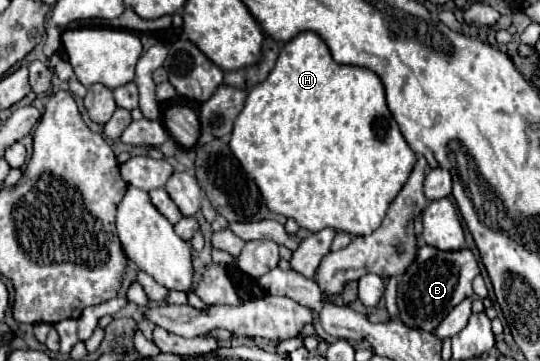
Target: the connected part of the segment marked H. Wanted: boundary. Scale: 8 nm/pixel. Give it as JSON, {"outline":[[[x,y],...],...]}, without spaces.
{"outline":[[[303,31],[297,37],[293,37],[289,43],[285,43],[281,53],[279,53],[279,57],[277,57],[275,69],[269,73],[269,77],[263,83],[255,85],[249,91],[245,107],[239,113],[239,117],[235,119],[235,127],[233,127],[233,133],[231,133],[229,147],[231,147],[233,155],[239,159],[241,167],[245,169],[245,173],[249,173],[249,177],[253,177],[253,181],[257,181],[257,187],[261,189],[265,205],[267,205],[267,209],[271,213],[281,213],[285,217],[291,217],[291,219],[295,219],[299,223],[299,227],[303,227],[307,231],[313,231],[313,233],[317,233],[317,231],[321,231],[325,227],[331,227],[335,231],[345,231],[351,237],[369,235],[381,225],[389,203],[397,197],[397,193],[401,191],[401,187],[409,179],[409,173],[411,173],[411,169],[415,165],[415,153],[411,151],[409,143],[405,141],[405,137],[399,131],[399,125],[395,123],[395,119],[391,117],[391,113],[387,109],[385,89],[383,89],[381,79],[371,69],[335,63],[331,53],[329,53],[329,49],[327,49],[327,45],[325,45],[325,41],[313,31]]]}

